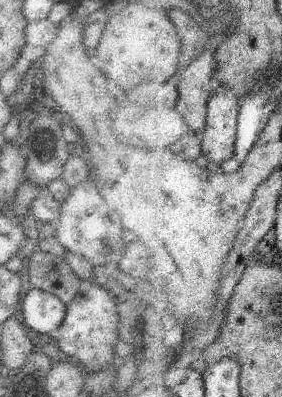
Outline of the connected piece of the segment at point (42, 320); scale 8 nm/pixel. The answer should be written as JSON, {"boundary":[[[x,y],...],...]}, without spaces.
{"boundary":[[[37,288],[29,291],[23,298],[23,304],[20,304],[19,311],[23,314],[23,325],[26,328],[49,337],[52,337],[59,329],[66,314],[64,303],[56,295]]]}

